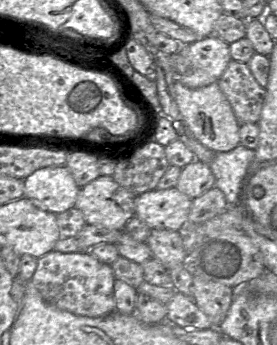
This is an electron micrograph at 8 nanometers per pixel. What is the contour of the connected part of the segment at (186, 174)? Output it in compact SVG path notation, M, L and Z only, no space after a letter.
M194 160L182 168L176 188L194 199L215 186L215 176L209 164Z

